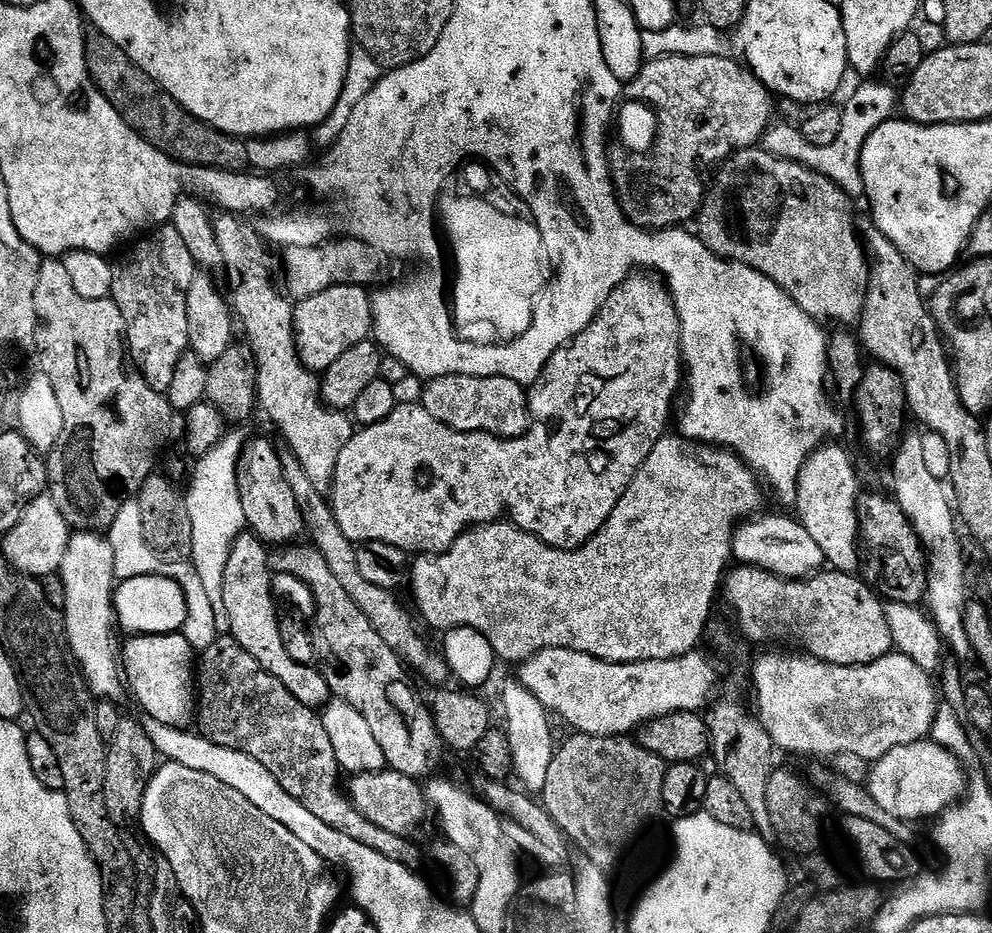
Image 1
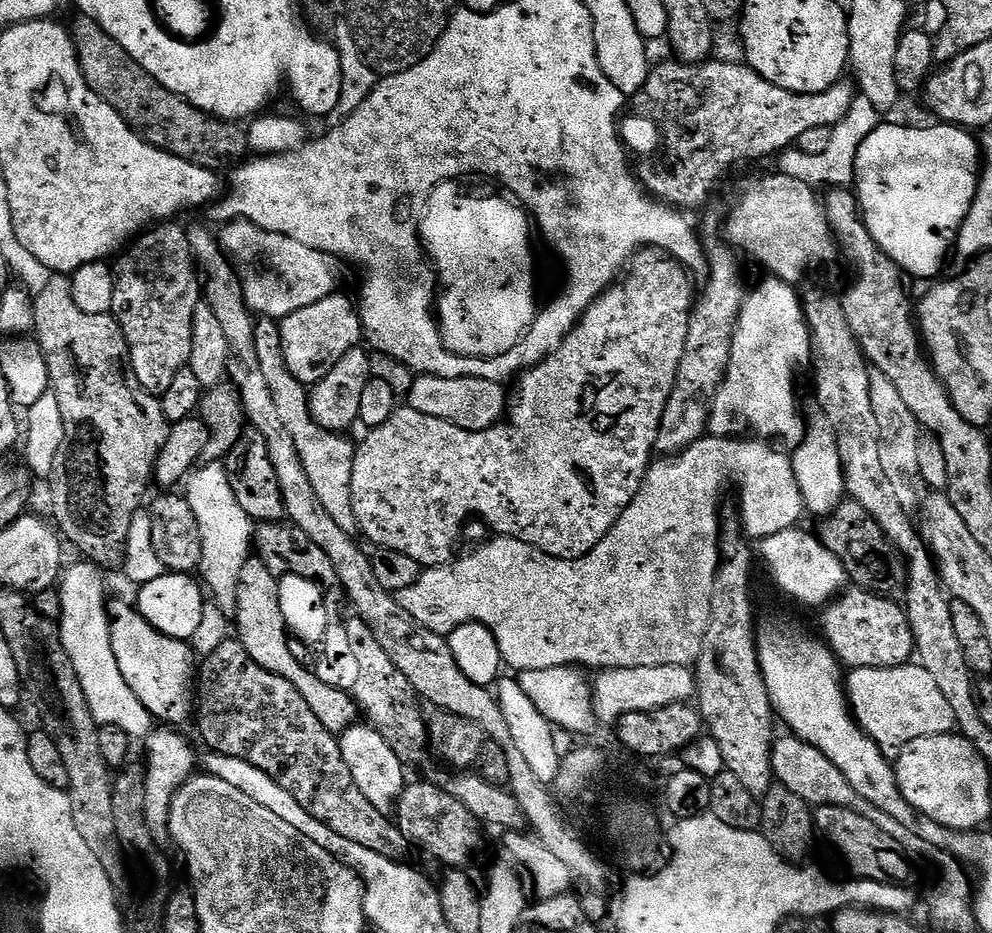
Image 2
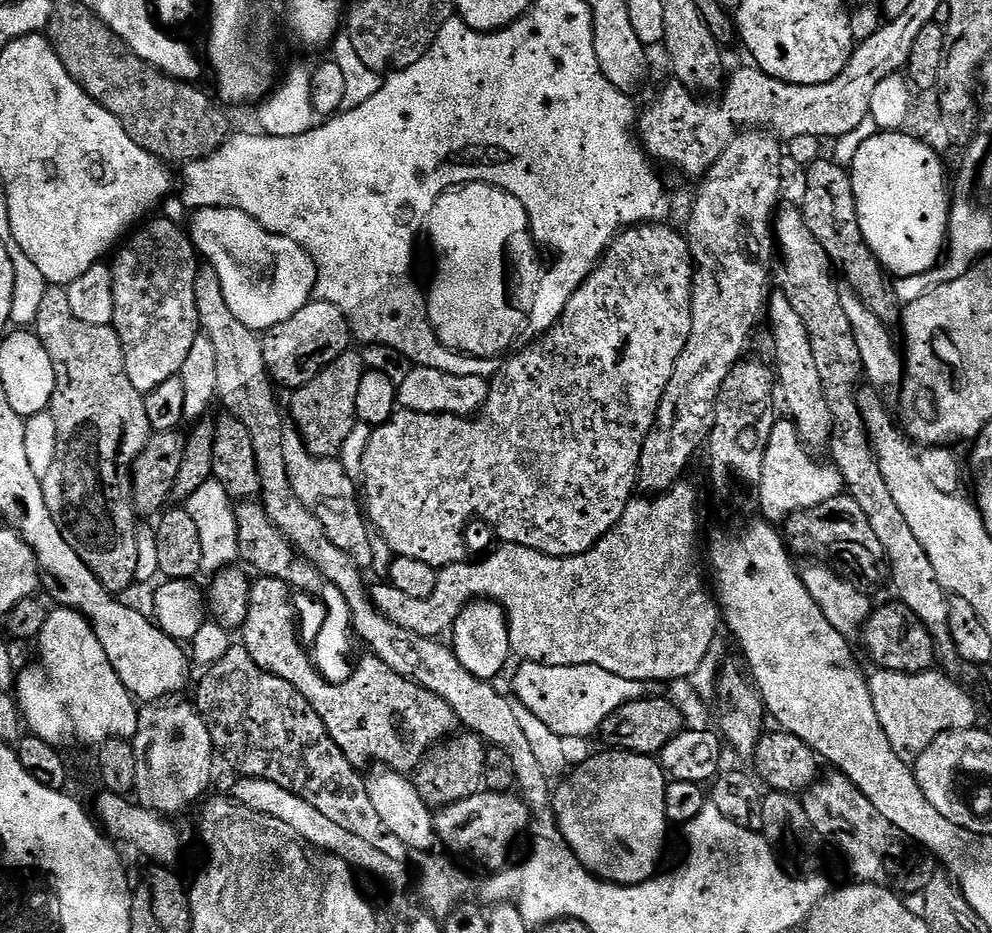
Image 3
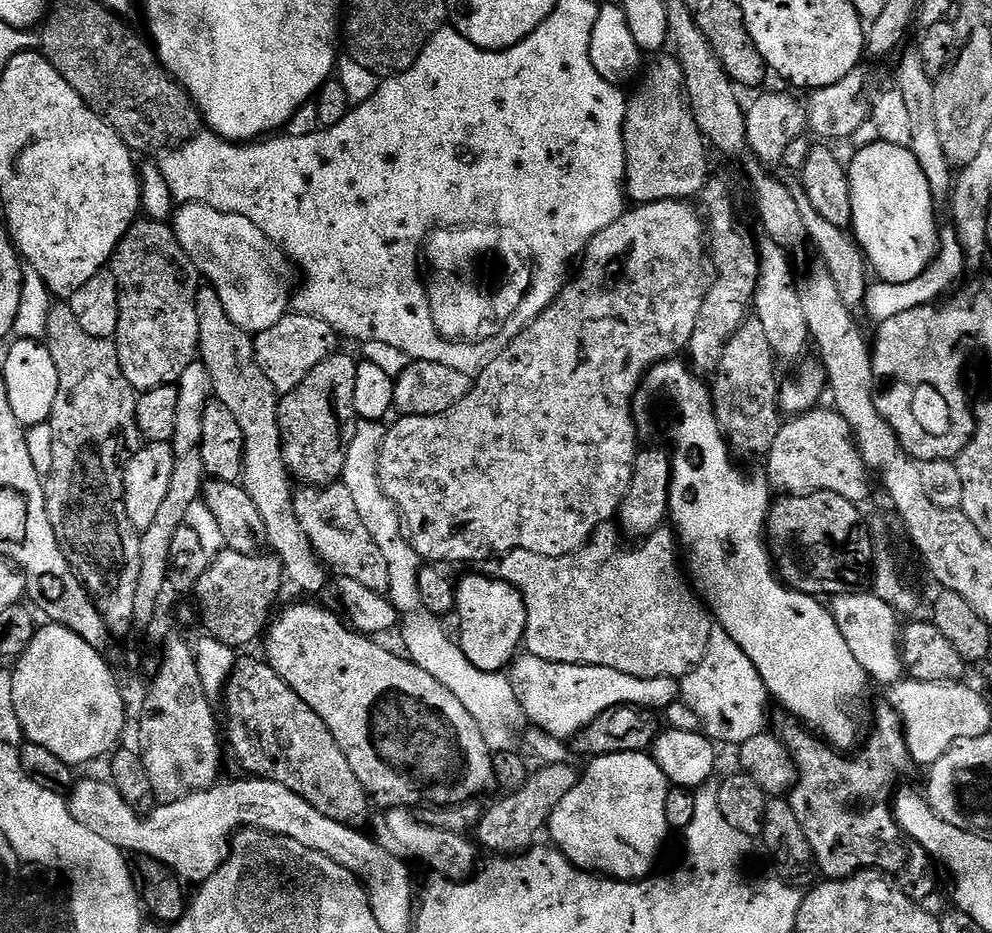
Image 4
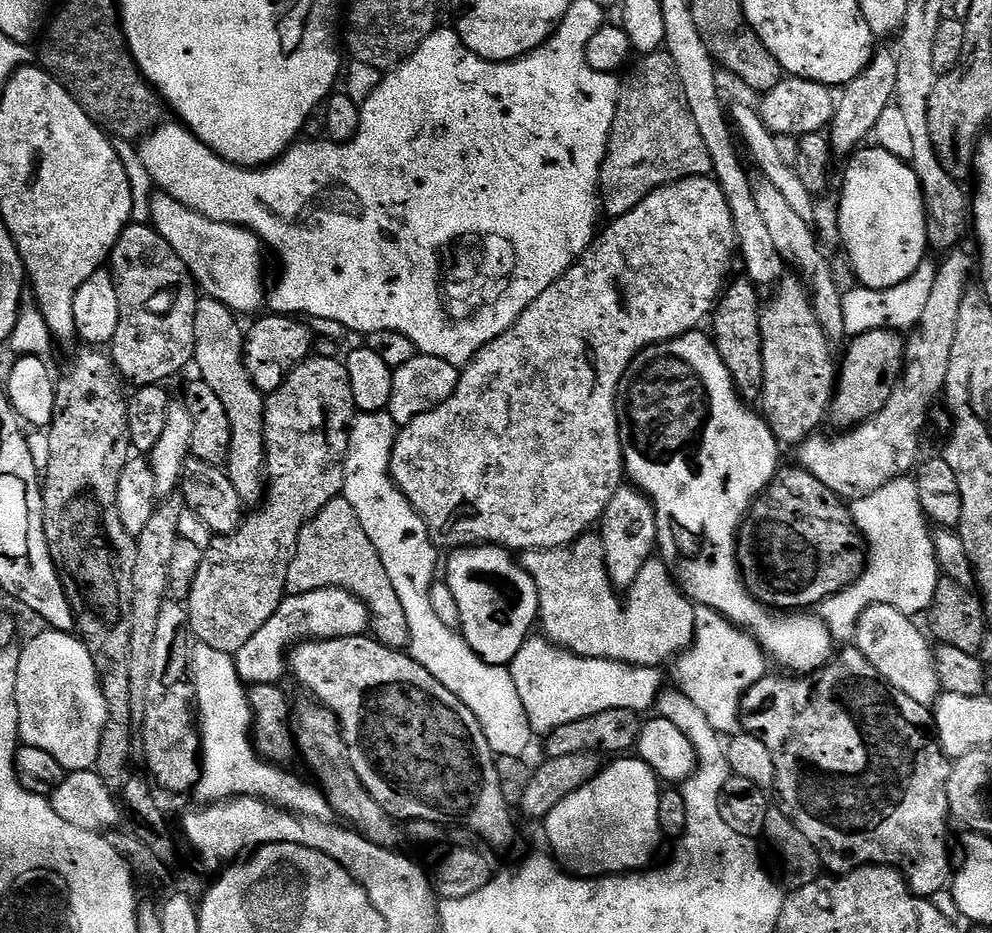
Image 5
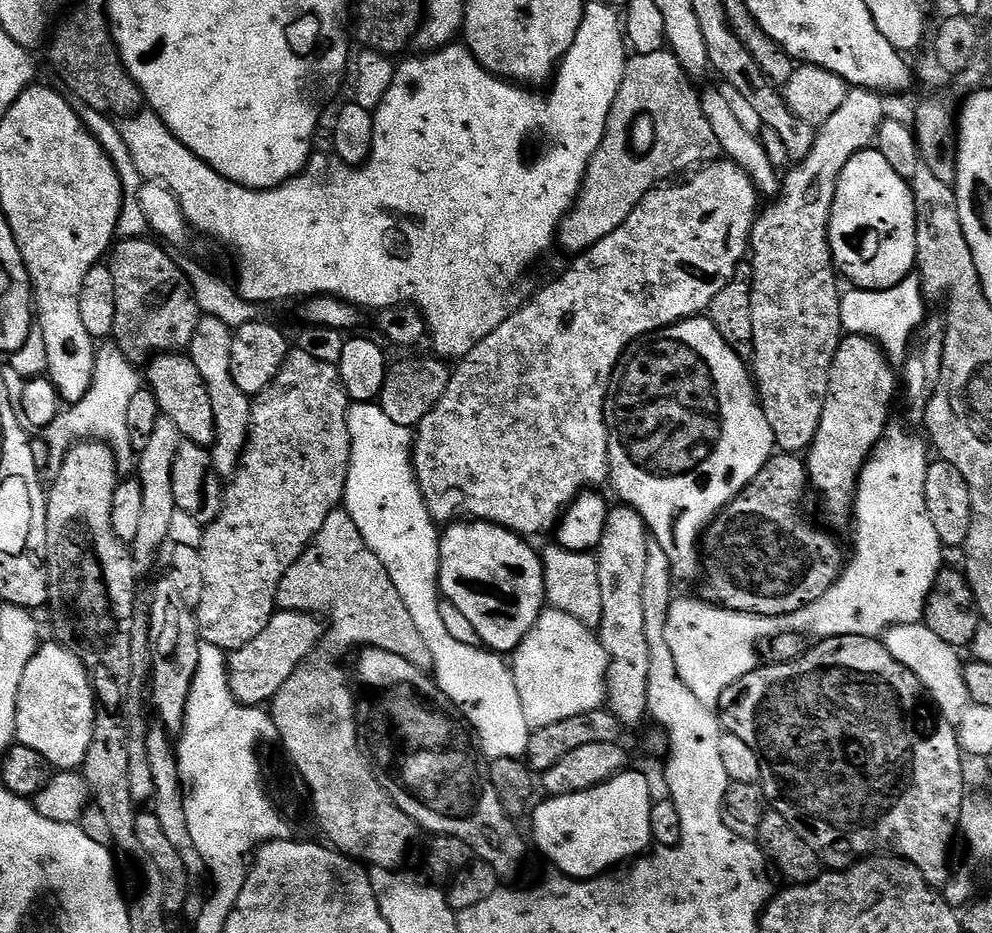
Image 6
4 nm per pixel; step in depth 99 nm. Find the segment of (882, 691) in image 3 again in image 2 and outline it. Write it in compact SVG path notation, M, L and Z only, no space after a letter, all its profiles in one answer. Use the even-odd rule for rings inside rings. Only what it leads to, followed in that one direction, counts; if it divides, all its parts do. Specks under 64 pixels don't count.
M919 663L897 668L854 668L846 676L846 695L852 719L886 754L899 753L914 738L946 736L956 728L954 710L934 678Z

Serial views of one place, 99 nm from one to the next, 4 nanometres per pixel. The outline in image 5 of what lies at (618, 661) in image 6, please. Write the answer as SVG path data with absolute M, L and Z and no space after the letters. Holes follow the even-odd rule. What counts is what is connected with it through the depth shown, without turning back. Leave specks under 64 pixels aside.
M621 484L618 490L614 490L614 498L610 498L610 506L606 506L604 516L600 519L598 534L602 538L606 554L606 570L610 582L617 590L626 590L632 585L634 578L642 574L642 566L653 559L658 548L658 518L652 500L635 484Z

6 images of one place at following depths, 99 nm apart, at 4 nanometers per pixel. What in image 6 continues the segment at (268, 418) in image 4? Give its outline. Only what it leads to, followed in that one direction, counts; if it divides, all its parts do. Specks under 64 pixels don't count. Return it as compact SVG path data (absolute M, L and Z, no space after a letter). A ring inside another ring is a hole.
M201 315L198 326L194 330L194 338L186 350L186 354L198 366L198 374L202 374L202 382L206 382L206 391L210 394L212 407L212 465L221 478L231 478L240 467L240 455L248 441L250 430L250 414L252 400L234 382L234 374L230 374L230 346L233 329L213 316Z

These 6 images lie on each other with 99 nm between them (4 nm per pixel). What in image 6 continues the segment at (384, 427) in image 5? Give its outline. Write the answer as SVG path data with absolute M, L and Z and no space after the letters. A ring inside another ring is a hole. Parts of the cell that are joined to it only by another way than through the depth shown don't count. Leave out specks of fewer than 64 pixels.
M376 402L353 403L348 410L348 429L352 453L343 507L354 518L362 538L366 538L366 546L386 566L386 574L390 574L390 582L394 582L402 602L406 602L414 627L422 633L426 646L430 646L431 675L448 703L472 729L481 753L489 761L523 757L528 751L530 729L511 667L503 655L455 640L440 617L442 532L428 512L416 481L412 466L413 429L390 422Z

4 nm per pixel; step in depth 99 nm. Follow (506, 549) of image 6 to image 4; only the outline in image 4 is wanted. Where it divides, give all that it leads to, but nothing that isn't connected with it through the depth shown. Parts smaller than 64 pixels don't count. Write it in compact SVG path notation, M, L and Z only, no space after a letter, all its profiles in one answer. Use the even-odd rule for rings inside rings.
M495 575L464 576L456 584L455 615L460 615L460 649L478 670L504 672L516 660L524 642L526 606L514 586Z

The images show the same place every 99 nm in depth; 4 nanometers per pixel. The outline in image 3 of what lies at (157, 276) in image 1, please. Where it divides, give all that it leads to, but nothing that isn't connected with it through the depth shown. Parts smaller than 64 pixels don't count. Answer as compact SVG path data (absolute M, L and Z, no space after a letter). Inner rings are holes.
M151 220L137 227L115 249L110 260L114 278L114 318L111 327L115 328L118 334L118 342L122 342L122 354L126 358L126 375L130 377L130 383L134 385L134 390L145 394L179 376L182 365L186 363L186 357L194 347L194 338L202 332L198 318L198 302L194 298L198 253L192 245L191 235L181 225L169 220Z

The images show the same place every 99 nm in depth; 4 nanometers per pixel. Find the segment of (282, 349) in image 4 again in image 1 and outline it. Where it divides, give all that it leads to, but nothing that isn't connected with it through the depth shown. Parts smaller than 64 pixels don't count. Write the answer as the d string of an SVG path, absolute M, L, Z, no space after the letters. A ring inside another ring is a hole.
M347 284L346 286L332 286L330 290L322 290L322 294L314 294L314 298L306 298L299 301L292 309L292 317L294 318L294 334L296 335L296 349L298 350L298 358L304 365L317 374L323 374L328 371L330 366L334 366L334 362L338 362L338 358L342 358L342 354L346 354L346 350L350 350L354 346L358 346L363 340L372 336L372 296L367 287L358 284Z

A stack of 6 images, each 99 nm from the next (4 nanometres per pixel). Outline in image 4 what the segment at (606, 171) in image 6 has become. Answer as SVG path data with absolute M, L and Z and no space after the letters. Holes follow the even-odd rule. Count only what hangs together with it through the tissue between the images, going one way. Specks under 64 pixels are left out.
M659 53L649 67L645 67L633 96L627 101L626 118L623 124L624 152L627 154L625 193L636 204L649 204L656 200L692 200L708 184L708 151L700 127L692 116L683 88L682 66L671 53Z

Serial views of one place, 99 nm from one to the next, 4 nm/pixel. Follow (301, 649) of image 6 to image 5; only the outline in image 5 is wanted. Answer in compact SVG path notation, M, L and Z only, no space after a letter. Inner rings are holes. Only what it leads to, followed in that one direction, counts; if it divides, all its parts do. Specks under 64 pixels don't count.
M345 588L310 590L306 594L288 594L274 610L270 622L234 654L236 669L245 685L280 684L290 668L290 653L306 640L333 640L365 635L371 629L368 608Z

